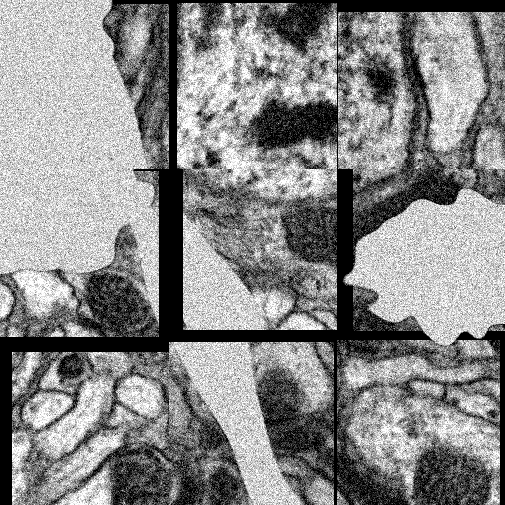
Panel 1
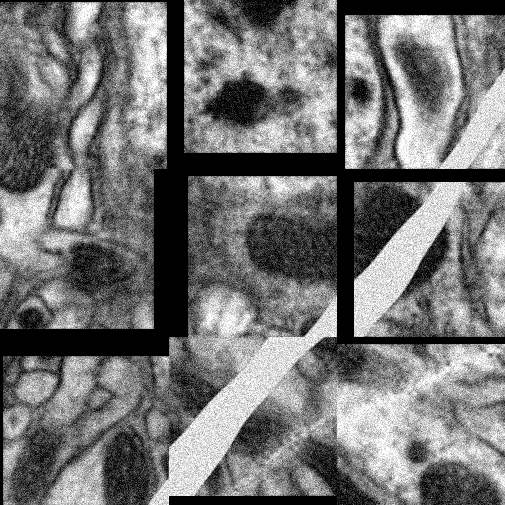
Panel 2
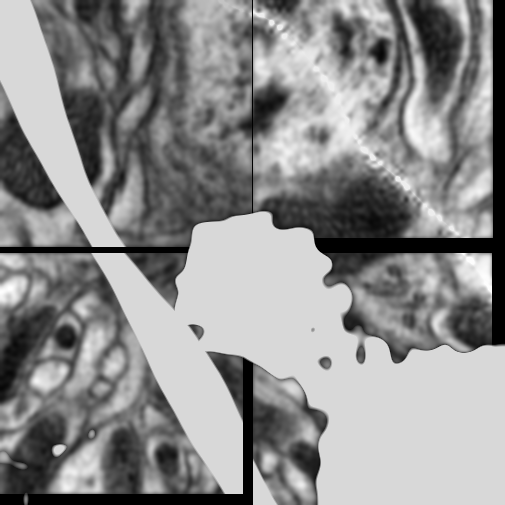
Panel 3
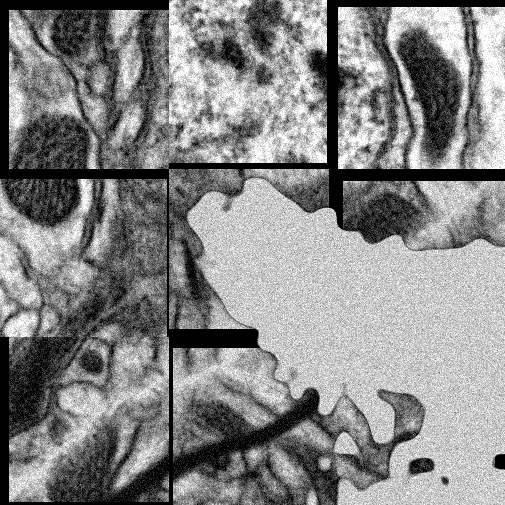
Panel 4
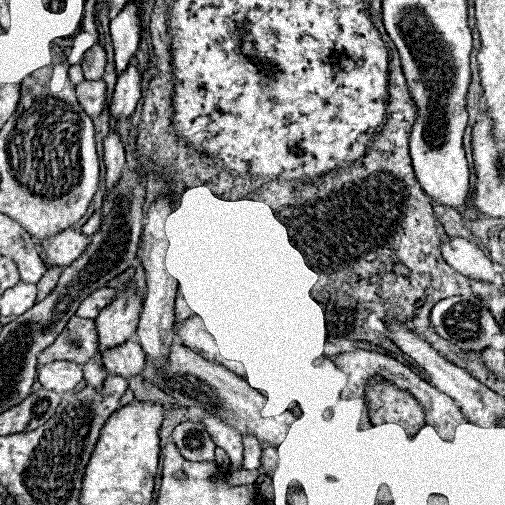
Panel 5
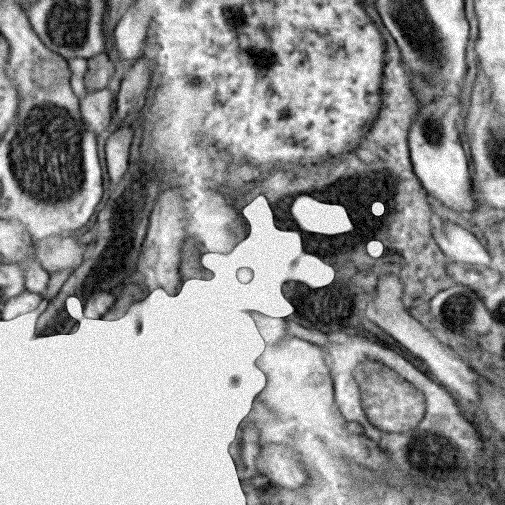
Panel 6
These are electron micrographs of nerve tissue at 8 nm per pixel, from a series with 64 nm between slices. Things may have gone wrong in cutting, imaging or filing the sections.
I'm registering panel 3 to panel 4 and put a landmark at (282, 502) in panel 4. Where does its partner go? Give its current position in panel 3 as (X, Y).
(289, 504)

